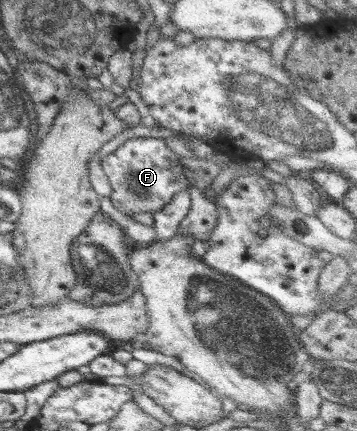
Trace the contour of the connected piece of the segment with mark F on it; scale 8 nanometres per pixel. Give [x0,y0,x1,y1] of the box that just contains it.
[101,138,189,213]

